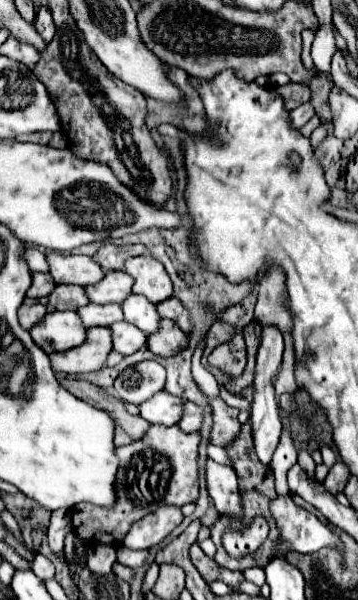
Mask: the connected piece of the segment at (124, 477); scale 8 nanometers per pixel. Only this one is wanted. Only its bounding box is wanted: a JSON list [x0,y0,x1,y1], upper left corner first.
[73,426,199,542]

